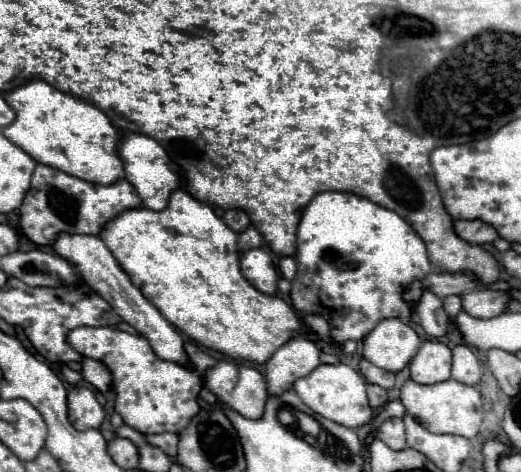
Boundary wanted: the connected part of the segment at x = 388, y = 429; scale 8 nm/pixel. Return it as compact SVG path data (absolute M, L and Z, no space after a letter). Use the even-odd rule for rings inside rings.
M388 418L382 422L378 428L378 438L390 446L392 450L404 450L406 448L406 438L404 438L404 424L402 418Z

